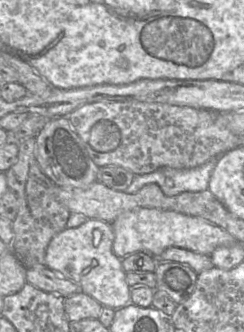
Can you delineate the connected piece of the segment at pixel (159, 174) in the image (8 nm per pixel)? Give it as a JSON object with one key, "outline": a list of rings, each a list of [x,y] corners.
{"outline":[[[213,157],[193,168],[161,167],[147,174],[135,175],[125,191],[128,194],[133,194],[151,183],[157,184],[166,196],[176,196],[184,191],[206,190],[218,158]]]}

